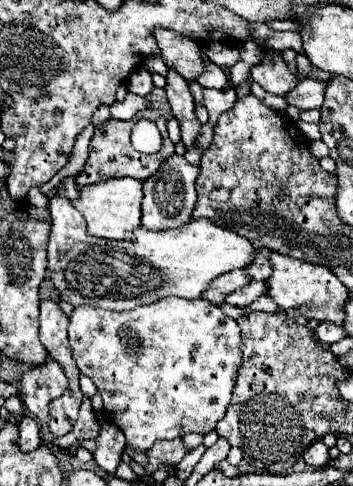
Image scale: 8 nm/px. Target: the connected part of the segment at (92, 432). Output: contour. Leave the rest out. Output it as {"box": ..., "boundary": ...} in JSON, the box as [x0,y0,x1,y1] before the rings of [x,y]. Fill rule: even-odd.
{"box":[53,398,99,448],"boundary":[[[83,398],[83,408],[81,408],[81,416],[77,420],[77,426],[63,438],[53,438],[53,444],[57,444],[59,448],[69,448],[75,440],[89,440],[89,438],[95,438],[99,436],[99,422],[93,414],[93,408],[91,408],[91,398]]]}

